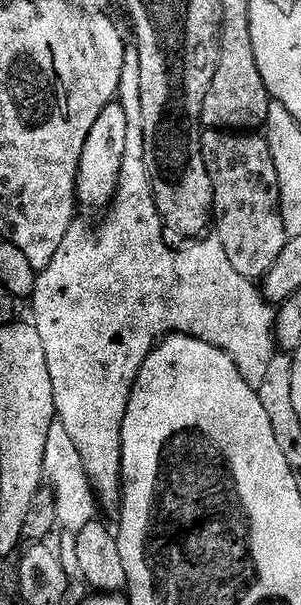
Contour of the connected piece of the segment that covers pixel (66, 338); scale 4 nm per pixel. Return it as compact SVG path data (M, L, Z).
M127 50L126 60L122 69L122 76L118 85L117 102L121 103L124 115L128 121L128 142L124 145L124 165L122 166L122 179L118 183L118 191L114 194L114 202L109 208L106 220L102 223L102 228L90 236L84 228L79 225L71 226L70 232L60 241L60 249L52 257L52 261L43 271L37 272L38 280L34 286L32 304L34 303L34 323L32 329L40 333L40 342L44 345L44 357L48 357L48 377L52 377L52 393L54 394L54 414L57 422L68 429L68 437L76 444L76 450L80 453L80 461L84 461L84 473L88 473L88 481L94 490L94 496L98 499L99 508L103 512L107 511L111 517L122 514L122 426L124 425L124 413L130 400L130 394L134 388L136 377L144 365L144 361L154 351L156 344L172 334L191 335L200 341L208 341L208 345L216 345L240 369L240 377L248 381L248 385L257 388L264 385L264 376L268 374L269 367L276 354L276 336L274 324L276 322L275 308L268 300L262 296L261 290L251 280L240 277L236 273L232 261L228 261L228 253L224 253L224 245L216 237L202 237L197 240L195 247L186 247L183 251L173 251L168 244L162 240L164 224L162 218L158 216L158 207L154 204L154 196L150 194L150 181L146 178L146 171L142 168L142 118L140 117L140 61L137 50Z

